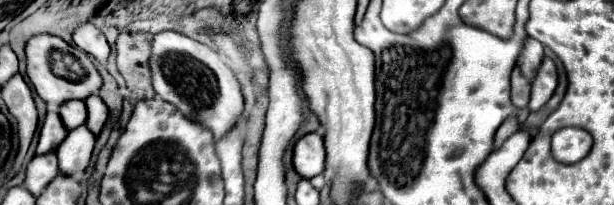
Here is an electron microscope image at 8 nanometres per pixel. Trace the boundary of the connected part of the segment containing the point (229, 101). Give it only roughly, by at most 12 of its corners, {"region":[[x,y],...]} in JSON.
{"region":[[155,35],[155,93],[223,139],[239,81],[211,47]]}

